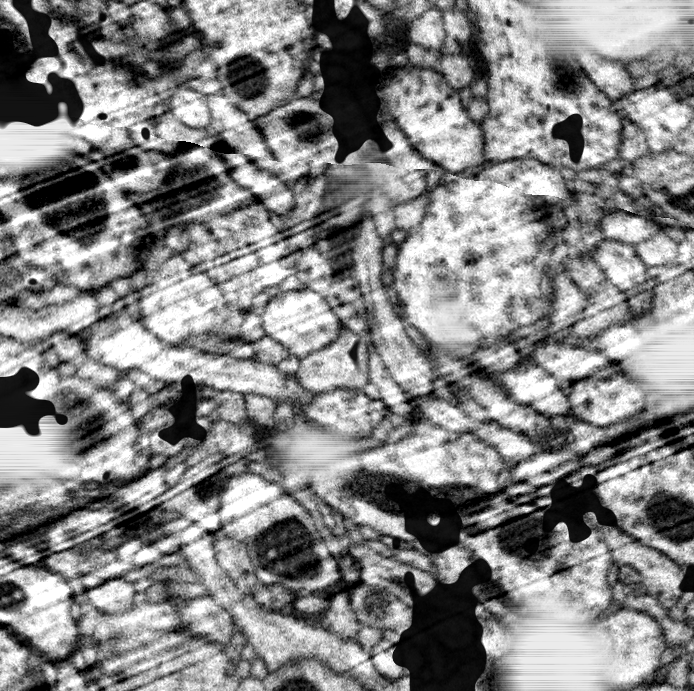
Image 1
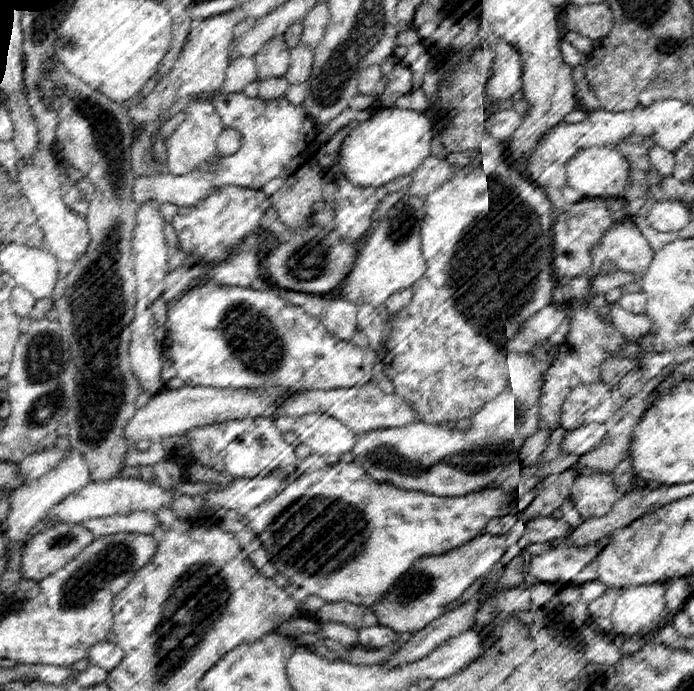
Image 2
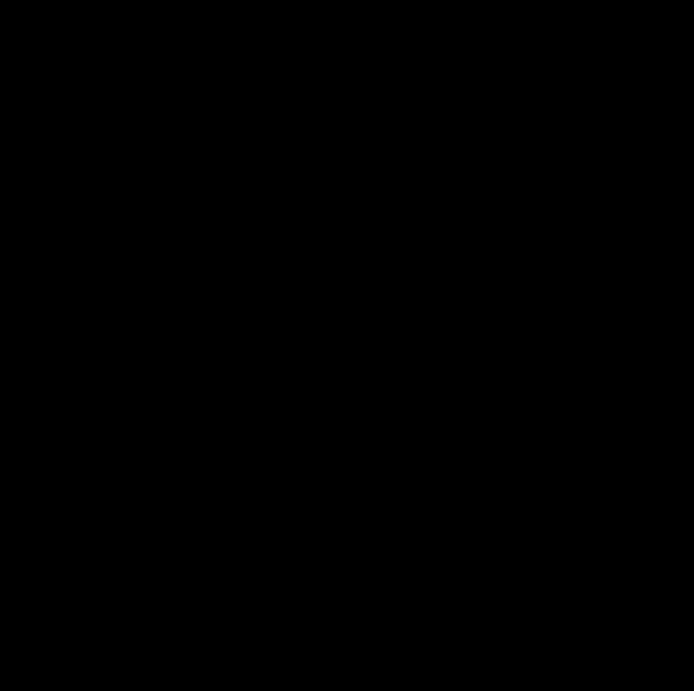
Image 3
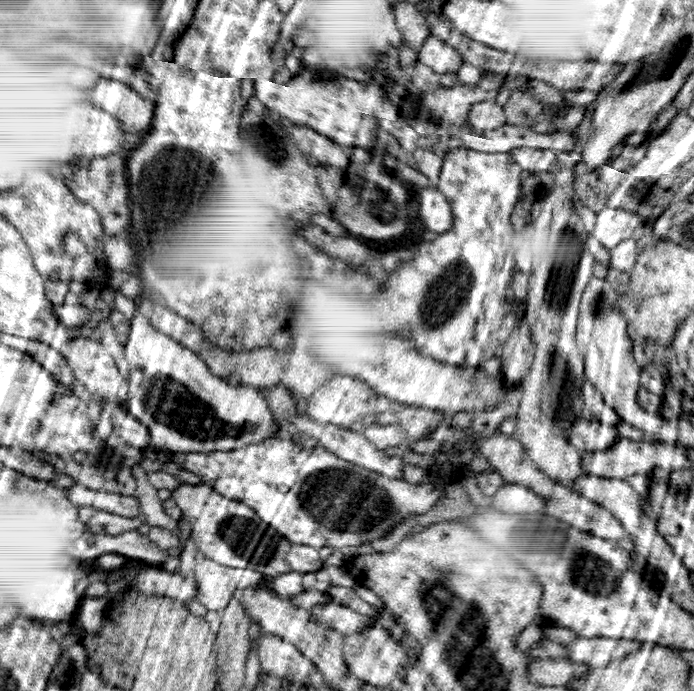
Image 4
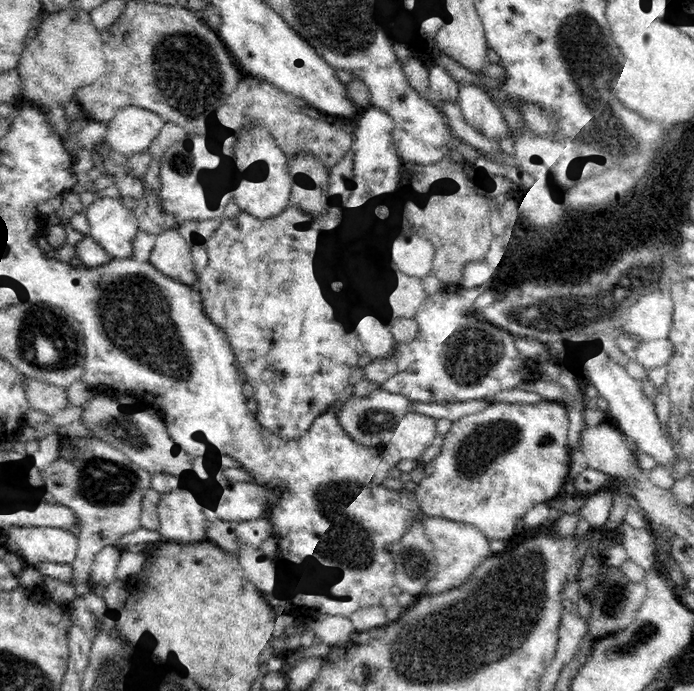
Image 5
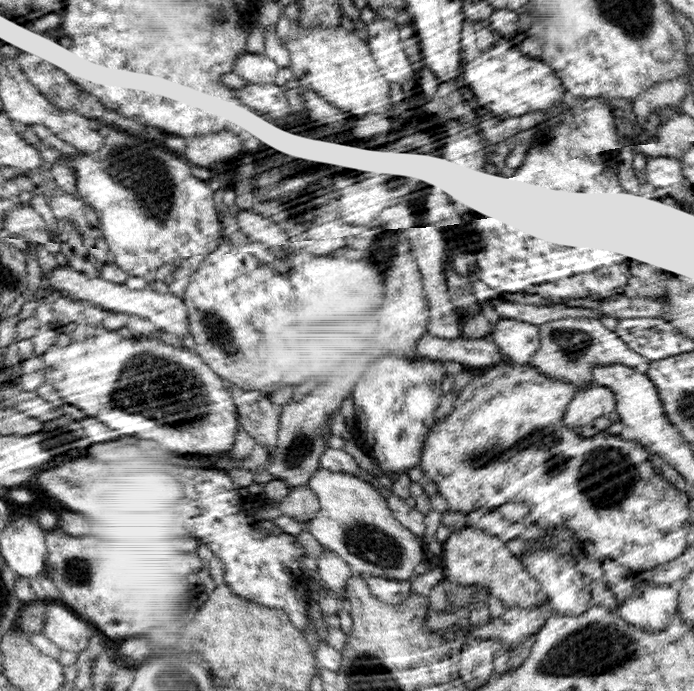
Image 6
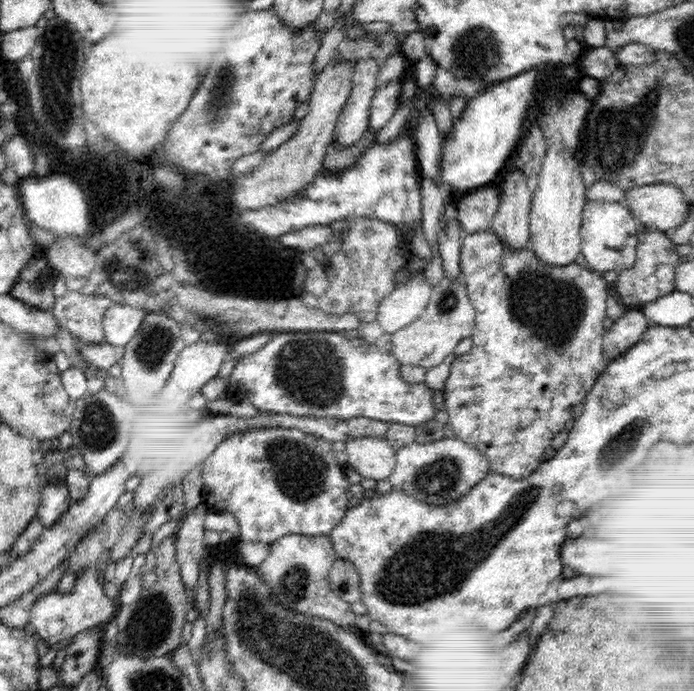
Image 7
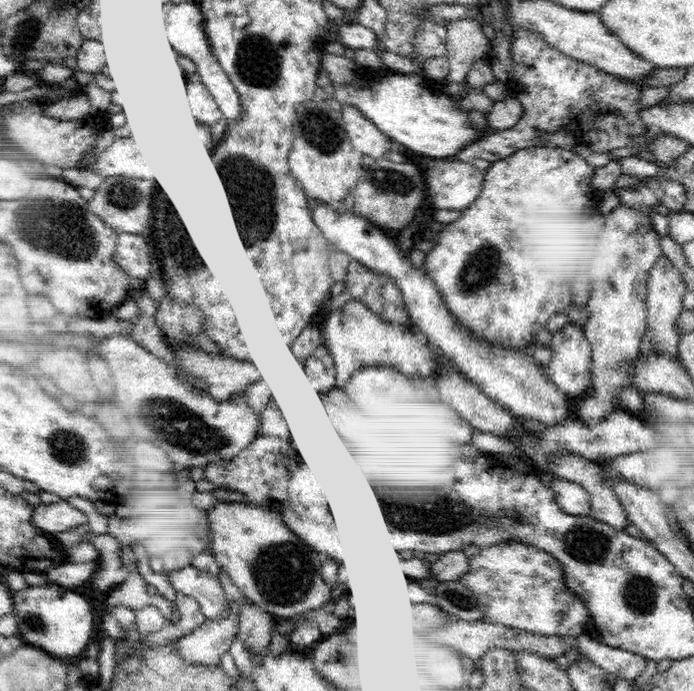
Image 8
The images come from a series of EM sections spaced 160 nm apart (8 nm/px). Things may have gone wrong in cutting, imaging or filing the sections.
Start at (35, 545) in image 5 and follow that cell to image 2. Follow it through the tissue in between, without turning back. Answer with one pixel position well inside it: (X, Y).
(638, 607)

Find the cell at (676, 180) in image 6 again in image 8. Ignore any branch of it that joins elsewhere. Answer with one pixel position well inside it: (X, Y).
(664, 294)

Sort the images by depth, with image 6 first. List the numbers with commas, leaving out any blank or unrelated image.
6, 1, 8, 4, 2, 7, 5

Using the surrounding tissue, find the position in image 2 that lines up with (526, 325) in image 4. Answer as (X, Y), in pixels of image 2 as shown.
(140, 358)

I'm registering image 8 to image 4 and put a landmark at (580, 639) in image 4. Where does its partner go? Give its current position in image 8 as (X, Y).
(626, 656)

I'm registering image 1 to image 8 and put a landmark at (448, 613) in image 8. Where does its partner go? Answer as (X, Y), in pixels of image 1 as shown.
(389, 602)

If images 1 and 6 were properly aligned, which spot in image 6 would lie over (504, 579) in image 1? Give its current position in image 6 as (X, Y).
(592, 530)

